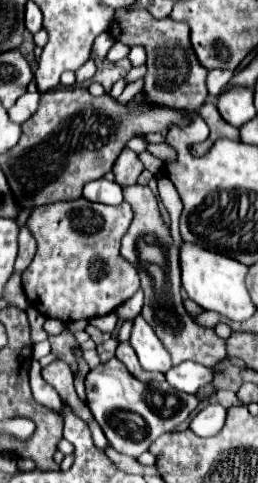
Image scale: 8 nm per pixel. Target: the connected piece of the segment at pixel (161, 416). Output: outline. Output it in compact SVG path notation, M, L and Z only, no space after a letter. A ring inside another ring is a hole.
M116 357L86 375L86 397L88 409L100 423L110 447L130 457L140 457L160 435L174 431L198 407L196 395L182 393L166 381L142 383Z

